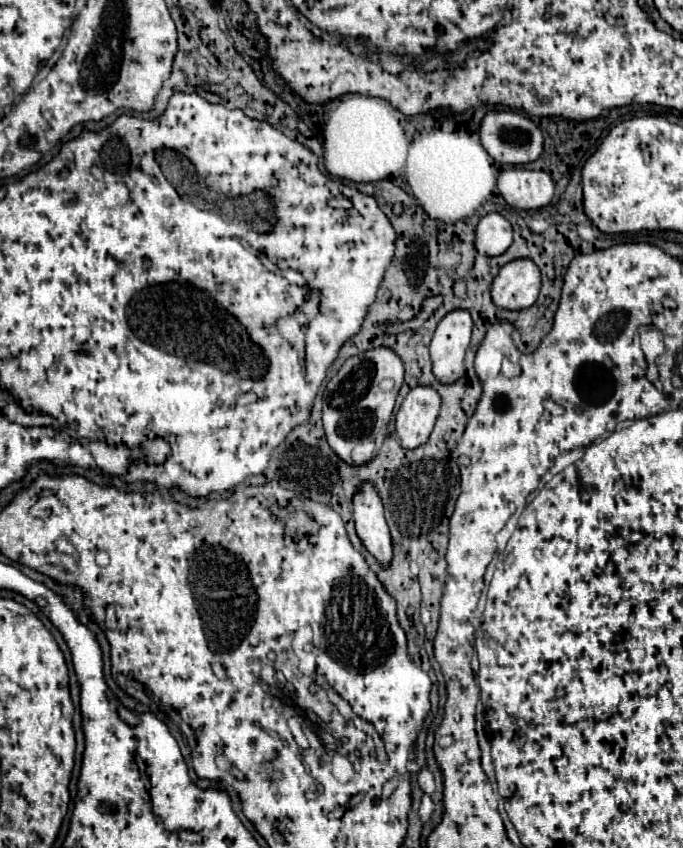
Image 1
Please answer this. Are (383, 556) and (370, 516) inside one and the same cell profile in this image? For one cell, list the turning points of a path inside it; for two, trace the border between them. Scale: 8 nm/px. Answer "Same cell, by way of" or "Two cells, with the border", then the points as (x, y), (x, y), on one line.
Same cell, by way of (379, 554)

